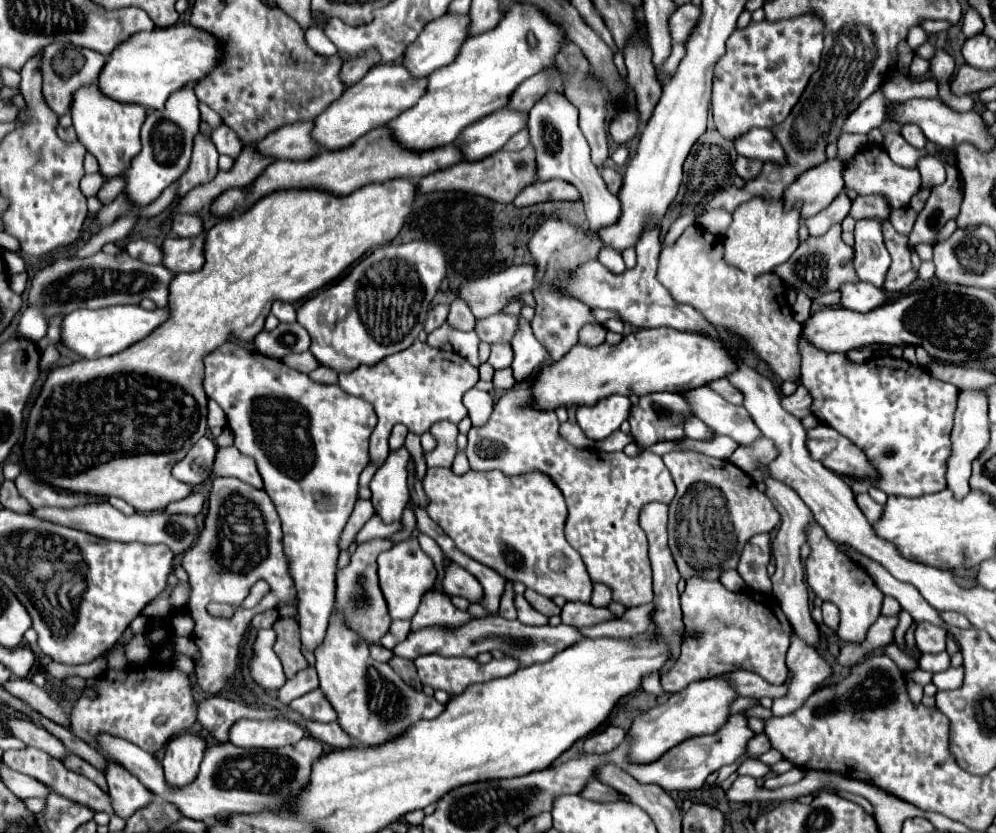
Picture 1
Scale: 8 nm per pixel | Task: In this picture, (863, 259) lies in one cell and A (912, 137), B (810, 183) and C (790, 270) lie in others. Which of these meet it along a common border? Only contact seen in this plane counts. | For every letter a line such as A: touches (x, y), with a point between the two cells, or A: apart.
A: apart
B: apart
C: touches (853, 264)

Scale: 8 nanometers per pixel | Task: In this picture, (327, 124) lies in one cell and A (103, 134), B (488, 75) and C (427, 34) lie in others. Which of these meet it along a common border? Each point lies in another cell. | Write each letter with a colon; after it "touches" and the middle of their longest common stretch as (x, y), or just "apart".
A: apart
B: touches (413, 104)
C: touches (409, 72)

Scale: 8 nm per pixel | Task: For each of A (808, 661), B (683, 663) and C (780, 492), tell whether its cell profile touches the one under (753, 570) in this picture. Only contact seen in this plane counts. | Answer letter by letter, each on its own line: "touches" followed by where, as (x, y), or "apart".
A: apart
B: touches (759, 592)
C: touches (772, 549)

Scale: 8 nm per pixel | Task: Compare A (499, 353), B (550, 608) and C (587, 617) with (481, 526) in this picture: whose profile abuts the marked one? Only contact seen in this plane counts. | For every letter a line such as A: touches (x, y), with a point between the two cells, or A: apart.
A: apart
B: touches (539, 592)
C: touches (579, 601)

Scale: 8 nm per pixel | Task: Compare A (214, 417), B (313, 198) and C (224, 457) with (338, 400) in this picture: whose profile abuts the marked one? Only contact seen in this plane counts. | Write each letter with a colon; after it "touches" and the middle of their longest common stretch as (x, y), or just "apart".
A: touches (221, 409)
B: touches (203, 364)
C: touches (254, 462)

